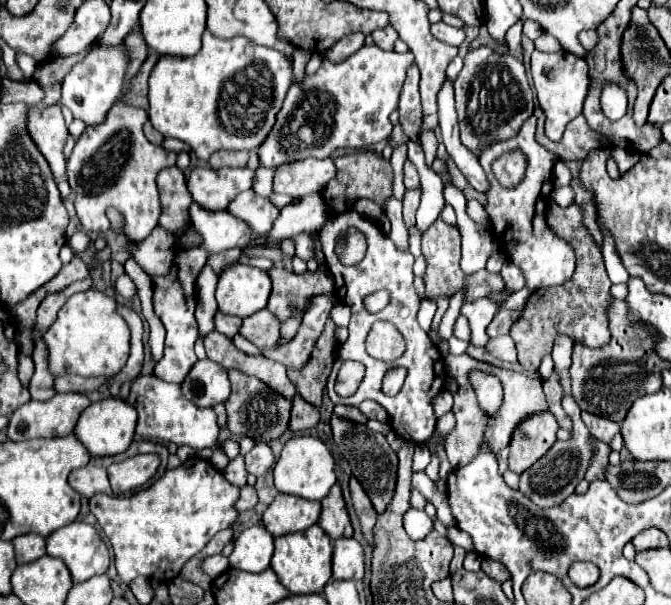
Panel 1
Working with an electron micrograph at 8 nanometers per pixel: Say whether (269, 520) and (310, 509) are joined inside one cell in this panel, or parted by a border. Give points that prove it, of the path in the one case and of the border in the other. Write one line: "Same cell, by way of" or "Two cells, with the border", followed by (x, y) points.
Same cell, by way of (269, 517), (298, 505)

